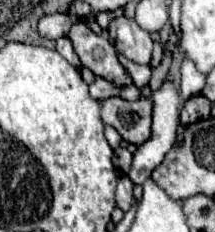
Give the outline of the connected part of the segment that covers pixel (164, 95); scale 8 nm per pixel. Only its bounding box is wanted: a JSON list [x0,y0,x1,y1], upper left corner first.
[129,79,181,183]

